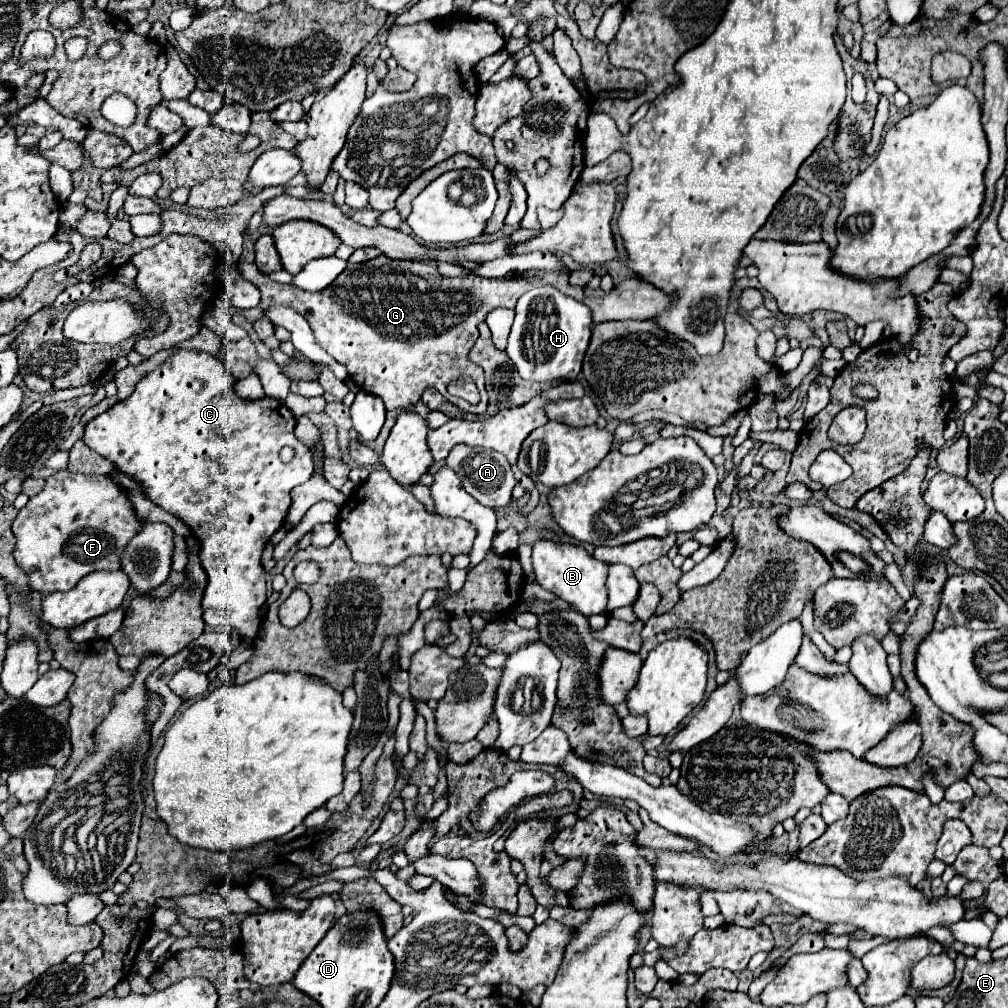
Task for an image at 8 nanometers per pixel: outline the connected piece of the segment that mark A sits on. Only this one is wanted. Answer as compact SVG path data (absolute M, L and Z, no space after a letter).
M457 445L451 449L449 457L445 459L447 467L451 467L457 477L463 483L463 489L477 499L481 505L497 509L497 507L505 507L511 501L511 489L515 487L515 477L511 471L509 461L505 459L503 453L499 451L489 451L483 447L467 447L467 445Z

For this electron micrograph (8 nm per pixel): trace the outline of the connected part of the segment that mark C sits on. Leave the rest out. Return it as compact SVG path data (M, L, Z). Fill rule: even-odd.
M177 351L169 361L165 361L159 369L155 369L153 373L149 373L147 377L143 377L133 395L127 397L125 401L119 401L117 405L113 405L109 411L101 413L99 417L95 417L91 423L87 423L87 431L83 435L83 441L93 449L97 451L101 457L109 459L117 471L133 477L137 483L145 483L147 485L141 485L143 487L143 493L155 503L159 505L161 509L165 509L167 513L175 515L177 519L181 519L193 533L193 537L199 541L201 549L199 549L199 561L201 561L201 567L205 569L207 573L207 587L205 587L205 595L203 595L203 607L213 607L217 609L225 619L227 623L245 639L245 641L251 641L259 629L259 609L263 607L265 599L267 599L267 589L265 589L265 573L263 573L263 567L261 567L261 553L265 549L265 545L269 543L269 539L273 537L273 533L285 523L285 517L287 517L287 511L289 511L289 505L291 505L291 489L309 481L311 475L313 475L313 461L311 461L311 451L295 437L293 429L295 429L295 415L289 411L289 407L279 401L279 399L269 399L269 397L263 397L263 399L257 399L257 401L249 401L249 399L241 399L235 391L233 391L233 377L225 371L225 367L221 365L221 361L215 357L215 355L209 355L209 353L199 353L199 351ZM289 445L295 449L295 455L289 463L283 463L279 459L279 451ZM201 477L205 477L205 485L189 485L191 481L199 481Z

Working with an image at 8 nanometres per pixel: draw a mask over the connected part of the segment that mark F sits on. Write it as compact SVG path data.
M57 471L47 477L45 489L31 497L29 503L21 509L17 519L13 521L13 533L17 537L15 559L17 565L29 575L31 587L49 595L53 591L69 591L77 585L81 577L101 569L121 569L121 553L133 535L141 529L141 521L127 499L127 493L119 489L109 477L101 475L81 475L69 471Z

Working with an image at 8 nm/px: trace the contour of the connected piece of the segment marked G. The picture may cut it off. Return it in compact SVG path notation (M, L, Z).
M379 255L379 257L375 257L371 261L365 261L365 263L359 263L359 265L347 265L345 271L327 289L323 289L319 293L307 293L307 291L301 291L293 285L273 283L267 275L263 275L255 267L255 263L241 263L241 275L247 281L251 281L255 287L259 287L259 291L261 291L261 307L289 305L291 309L301 313L307 319L307 323L311 325L317 343L333 359L337 359L339 363L343 363L347 367L351 379L355 381L355 385L359 389L381 397L385 401L387 409L409 409L411 405L415 405L421 399L421 395L427 387L433 387L445 399L449 399L453 405L457 405L461 411L475 413L475 415L485 413L485 409L487 409L484 372L472 372L480 393L479 405L469 405L463 399L451 397L447 393L447 385L459 373L465 373L465 369L469 369L471 363L467 361L467 353L469 353L473 341L479 337L477 327L479 327L481 321L485 321L487 313L497 309L497 307L515 307L519 295L523 295L527 291L527 287L531 287L531 285L535 285L535 287L555 285L565 295L585 303L593 313L593 323L621 321L621 319L653 319L661 311L665 311L669 307L669 303L673 301L663 291L655 289L653 285L649 287L649 283L645 283L641 279L633 279L633 277L631 279L621 279L603 297L587 297L587 295L583 295L583 291L579 287L569 285L568 275L565 280L562 271L566 272L564 269L559 272L539 271L537 269L537 271L527 271L525 275L515 275L513 273L513 275L505 275L505 277L499 277L499 279L481 279L481 277L447 279L437 271L435 265L427 265L427 263L421 263L421 261L409 261L409 259L407 261L397 261L397 259L389 259L387 255Z

